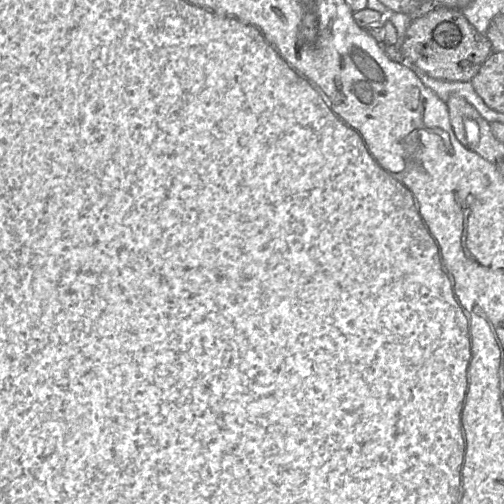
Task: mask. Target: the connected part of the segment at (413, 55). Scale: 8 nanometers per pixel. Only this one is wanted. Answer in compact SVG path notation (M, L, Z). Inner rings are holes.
M440 5L426 15L411 21L401 52L403 58L409 59L432 78L469 82L479 72L493 49L489 39L468 21L461 10Z

